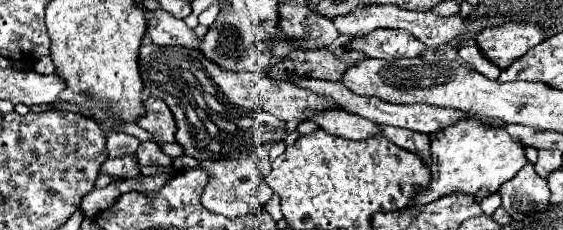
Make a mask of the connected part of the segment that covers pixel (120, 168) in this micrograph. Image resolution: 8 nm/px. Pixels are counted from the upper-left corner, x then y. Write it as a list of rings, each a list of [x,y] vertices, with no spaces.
[[[125,155],[125,157],[117,157],[117,159],[107,159],[101,167],[101,173],[117,173],[117,177],[125,177],[125,179],[133,179],[139,175],[139,167],[137,167],[137,159],[135,155]]]

